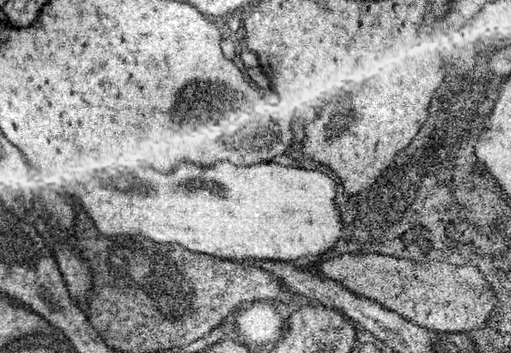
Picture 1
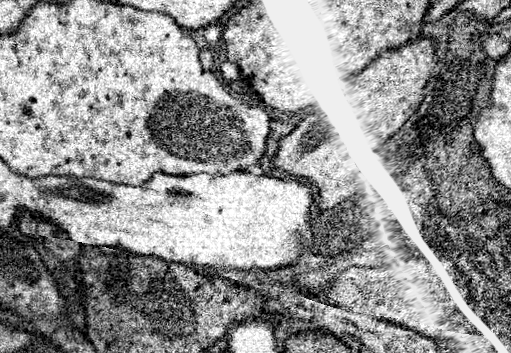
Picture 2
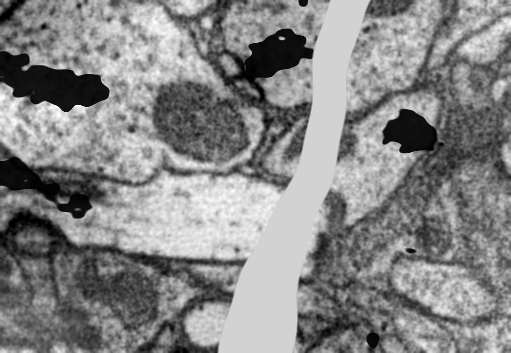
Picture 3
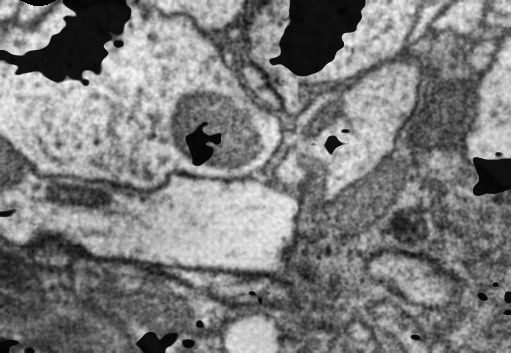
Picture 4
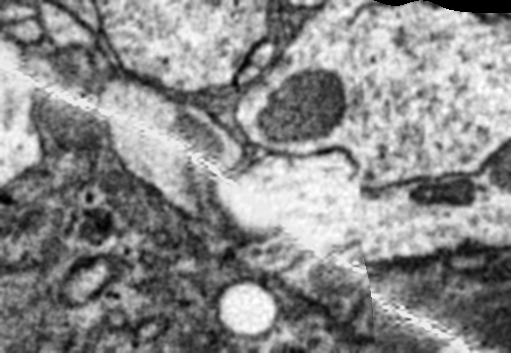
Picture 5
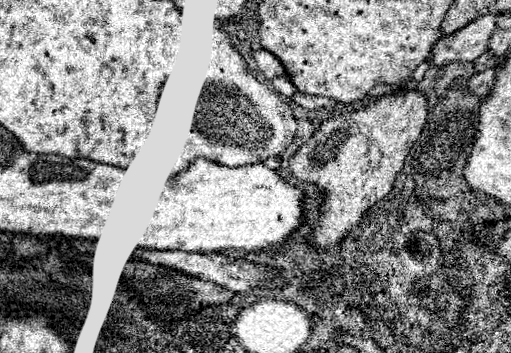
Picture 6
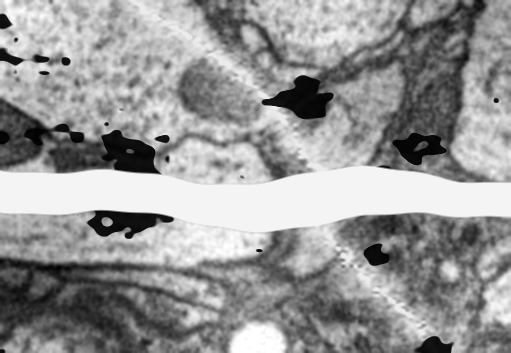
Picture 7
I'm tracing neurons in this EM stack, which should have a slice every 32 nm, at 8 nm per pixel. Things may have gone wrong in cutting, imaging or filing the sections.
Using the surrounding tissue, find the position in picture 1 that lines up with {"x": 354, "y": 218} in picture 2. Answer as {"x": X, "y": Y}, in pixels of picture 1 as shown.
{"x": 374, "y": 209}

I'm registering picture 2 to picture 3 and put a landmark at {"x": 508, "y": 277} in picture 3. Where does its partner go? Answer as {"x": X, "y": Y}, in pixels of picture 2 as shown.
{"x": 469, "y": 270}

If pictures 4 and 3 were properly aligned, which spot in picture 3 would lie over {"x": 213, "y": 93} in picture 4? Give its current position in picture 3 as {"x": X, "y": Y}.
{"x": 190, "y": 83}

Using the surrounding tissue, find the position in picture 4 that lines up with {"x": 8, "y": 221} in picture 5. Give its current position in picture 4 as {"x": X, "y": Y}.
{"x": 494, "y": 220}

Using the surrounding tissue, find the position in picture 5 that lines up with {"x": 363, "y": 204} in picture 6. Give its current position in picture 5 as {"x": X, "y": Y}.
{"x": 155, "y": 184}

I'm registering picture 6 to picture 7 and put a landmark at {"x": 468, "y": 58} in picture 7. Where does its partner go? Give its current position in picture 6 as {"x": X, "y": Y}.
{"x": 486, "y": 99}

